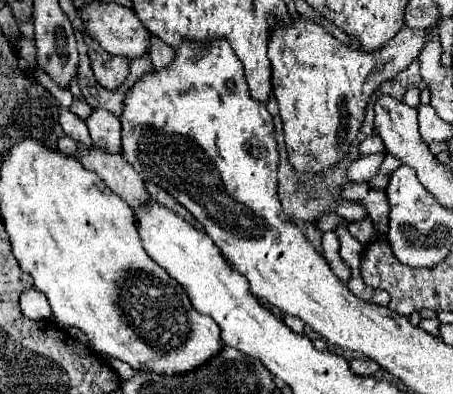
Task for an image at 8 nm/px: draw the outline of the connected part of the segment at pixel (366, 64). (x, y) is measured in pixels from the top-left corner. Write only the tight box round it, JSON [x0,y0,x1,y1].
[268,18,430,176]

